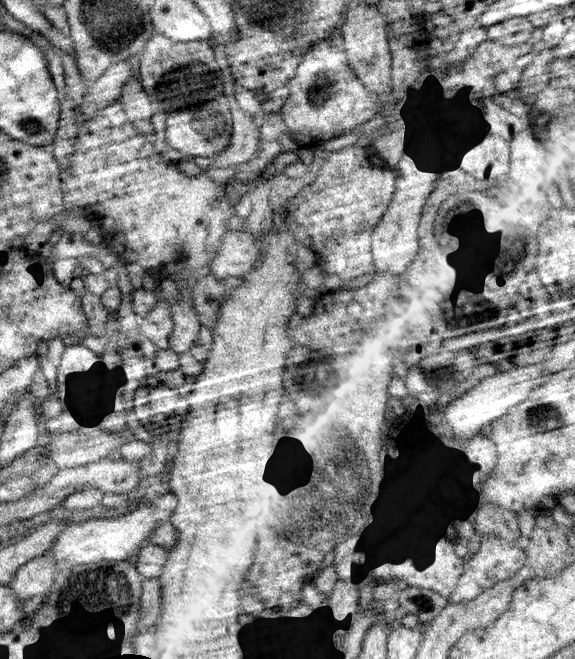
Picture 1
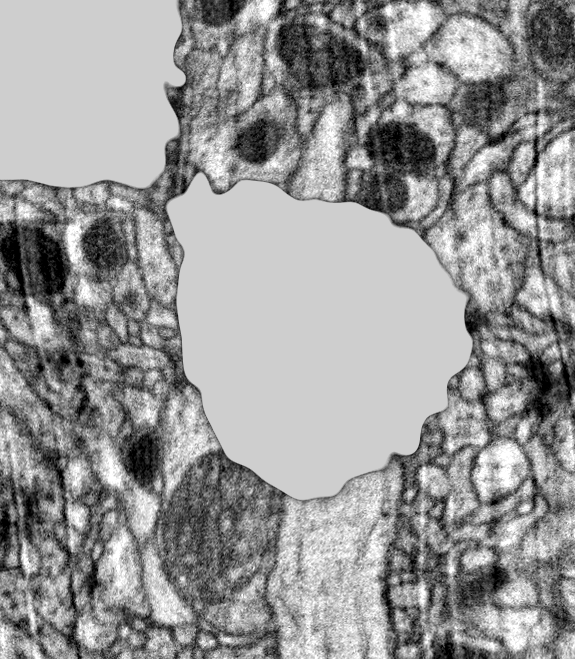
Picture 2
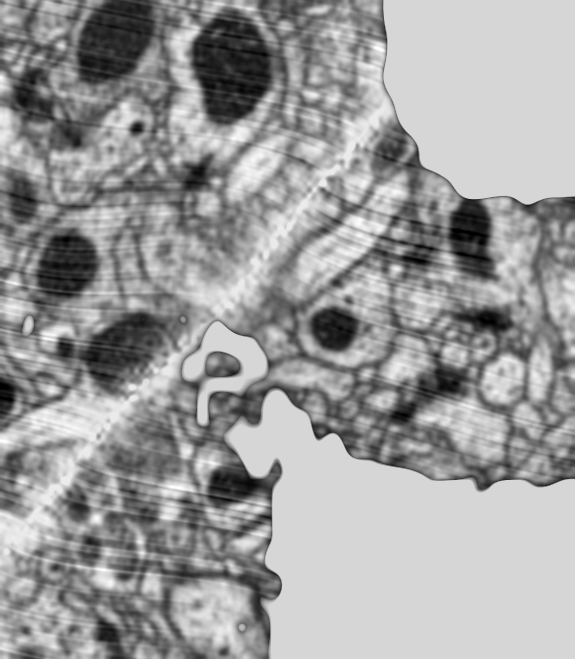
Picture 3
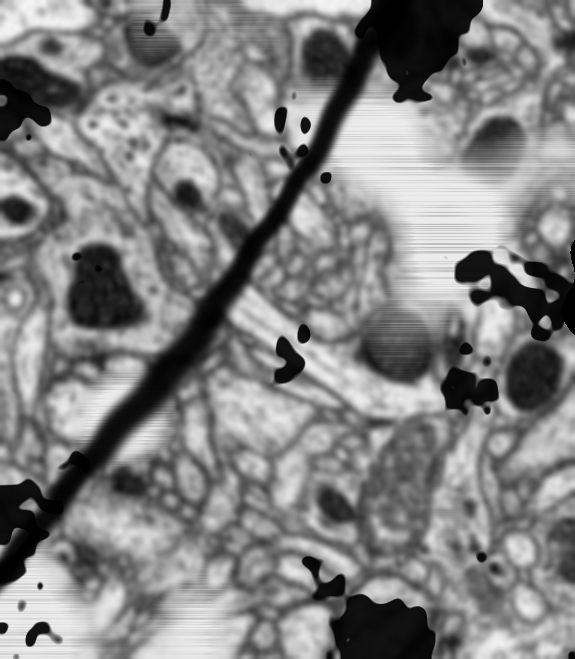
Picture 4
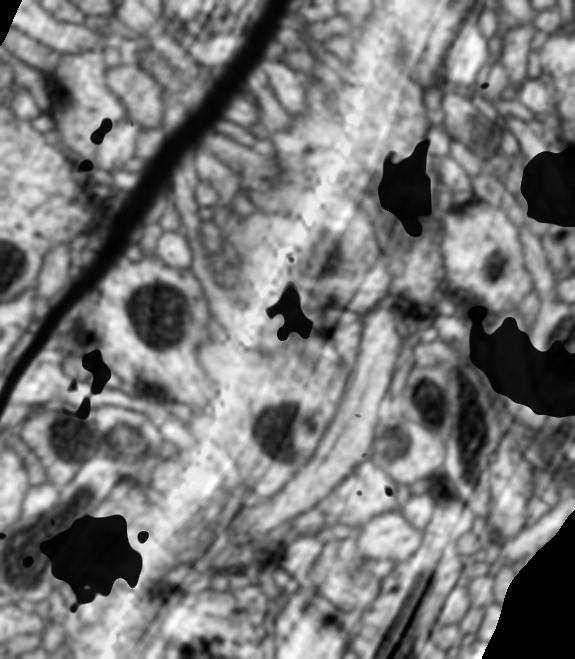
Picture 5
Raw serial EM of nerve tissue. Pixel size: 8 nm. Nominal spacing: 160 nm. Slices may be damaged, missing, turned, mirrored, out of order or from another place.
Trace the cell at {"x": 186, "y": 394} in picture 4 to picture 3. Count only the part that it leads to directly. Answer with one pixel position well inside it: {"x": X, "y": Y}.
{"x": 298, "y": 374}

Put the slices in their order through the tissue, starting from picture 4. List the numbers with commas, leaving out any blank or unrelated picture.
4, 3, 5, 1, 2

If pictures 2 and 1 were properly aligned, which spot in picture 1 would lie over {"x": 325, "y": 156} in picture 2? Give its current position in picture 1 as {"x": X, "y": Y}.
{"x": 259, "y": 96}

